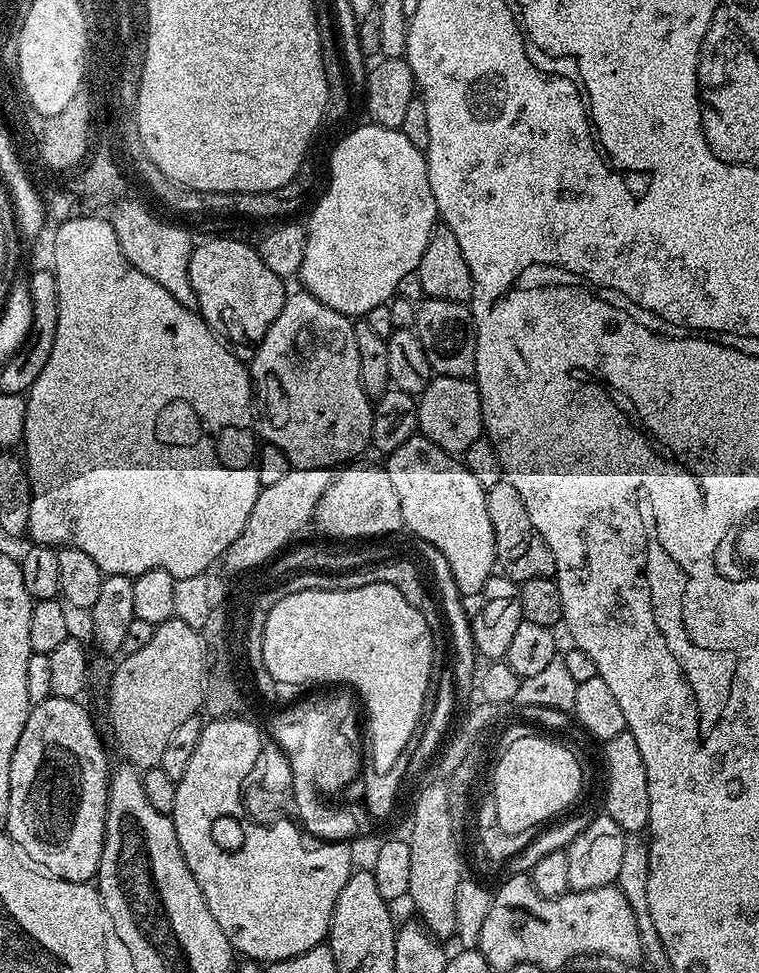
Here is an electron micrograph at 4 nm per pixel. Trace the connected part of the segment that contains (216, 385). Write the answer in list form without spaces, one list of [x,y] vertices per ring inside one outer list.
[[[100,214],[79,216],[71,222],[65,223],[63,227],[60,226],[55,229],[55,232],[57,231],[56,249],[52,252],[50,268],[51,271],[55,272],[56,281],[58,282],[58,334],[54,338],[54,350],[50,350],[50,359],[46,361],[46,367],[42,370],[42,374],[38,374],[38,382],[34,382],[34,386],[26,394],[28,405],[26,406],[26,422],[24,423],[24,439],[22,441],[24,452],[22,451],[22,456],[28,466],[28,477],[32,487],[30,518],[26,536],[27,539],[32,539],[31,543],[36,546],[63,546],[82,550],[82,554],[90,554],[90,558],[94,558],[94,562],[98,562],[100,569],[109,576],[131,576],[135,578],[142,575],[146,570],[154,570],[155,568],[166,570],[177,580],[190,578],[191,576],[202,576],[209,571],[207,568],[215,560],[219,561],[223,557],[224,553],[228,551],[228,548],[234,542],[234,538],[238,538],[238,534],[242,534],[242,526],[246,526],[246,518],[250,518],[250,509],[254,507],[254,501],[258,499],[258,494],[260,493],[261,487],[258,482],[258,470],[256,469],[258,436],[254,431],[254,389],[252,377],[245,361],[243,364],[231,352],[233,349],[212,331],[212,328],[204,321],[204,317],[200,315],[199,311],[182,306],[182,302],[178,302],[178,298],[174,298],[174,294],[170,294],[170,290],[158,286],[158,282],[154,282],[154,278],[146,278],[146,274],[142,274],[142,270],[138,270],[125,258],[122,254],[122,246],[118,246],[118,234],[114,234],[114,226],[111,219],[104,217],[103,220],[102,217],[103,215]]]

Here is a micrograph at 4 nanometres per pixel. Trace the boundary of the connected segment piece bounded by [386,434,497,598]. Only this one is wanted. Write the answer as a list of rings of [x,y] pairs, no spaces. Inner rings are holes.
[[[419,434],[402,442],[398,450],[387,453],[386,460],[390,482],[394,482],[398,503],[402,505],[404,528],[412,531],[417,541],[425,540],[430,542],[430,546],[442,550],[442,558],[446,558],[454,574],[454,582],[461,597],[475,597],[486,586],[488,577],[493,575],[497,567],[494,526],[490,526],[490,514],[486,511],[486,489],[453,453],[443,452],[441,448],[434,446],[434,442]]]

